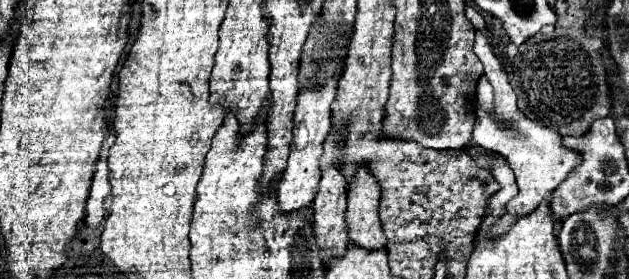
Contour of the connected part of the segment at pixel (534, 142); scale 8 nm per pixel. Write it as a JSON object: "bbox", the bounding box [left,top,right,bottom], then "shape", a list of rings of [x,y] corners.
{"bbox":[472,32,580,236],"shape":[[[476,32],[474,52],[480,58],[480,62],[484,64],[484,74],[488,76],[488,80],[494,88],[494,110],[492,110],[492,114],[484,114],[484,110],[480,110],[480,106],[476,108],[476,124],[472,130],[472,140],[488,152],[502,154],[510,162],[510,166],[516,174],[516,184],[520,188],[520,194],[516,198],[512,198],[506,206],[508,214],[500,222],[496,222],[496,226],[492,228],[492,234],[498,236],[508,230],[508,226],[514,222],[514,218],[518,214],[528,214],[530,210],[534,210],[546,198],[548,192],[552,192],[564,178],[568,178],[568,174],[576,166],[580,166],[580,154],[572,148],[566,148],[562,144],[560,134],[524,118],[524,114],[520,114],[520,110],[516,106],[516,92],[512,90],[512,86],[500,66],[500,60],[492,52],[488,38],[480,32]]]}

